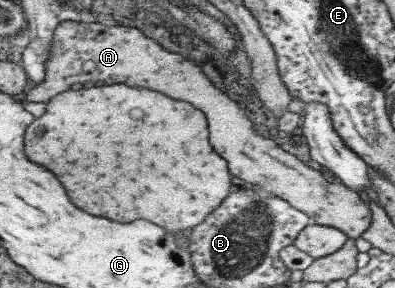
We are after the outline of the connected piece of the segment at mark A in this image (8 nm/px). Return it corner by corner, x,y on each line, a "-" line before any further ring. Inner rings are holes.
97,20
95,23
62,21
54,34
51,53
46,63
45,79
26,93
26,102
50,100
50,98
70,90
70,86
74,86
76,82
82,82
82,84
84,82
128,84
128,86
136,86
136,88
160,90
160,92
168,94
170,98
192,102
196,108
200,108
200,110
204,110
204,114
208,114
208,130
212,130
212,146
216,146
216,150
220,150
220,154
224,154
224,158
228,158
228,166
232,166
232,176
276,195
290,206
295,207
296,210
306,214
312,223
331,226
340,230
347,238
354,240
359,238
370,224
371,212
356,191
350,190
346,185
329,179
324,173
304,165
302,157
280,149
274,140
258,138
258,134
254,134
252,122
246,118
242,108
234,100
230,100
230,96
226,96
226,92
222,94
216,86
210,84
210,80
204,76
202,66
198,68
196,62
186,60
182,54
174,54
174,52
162,48
154,38
148,38
138,28
106,26
98,23

